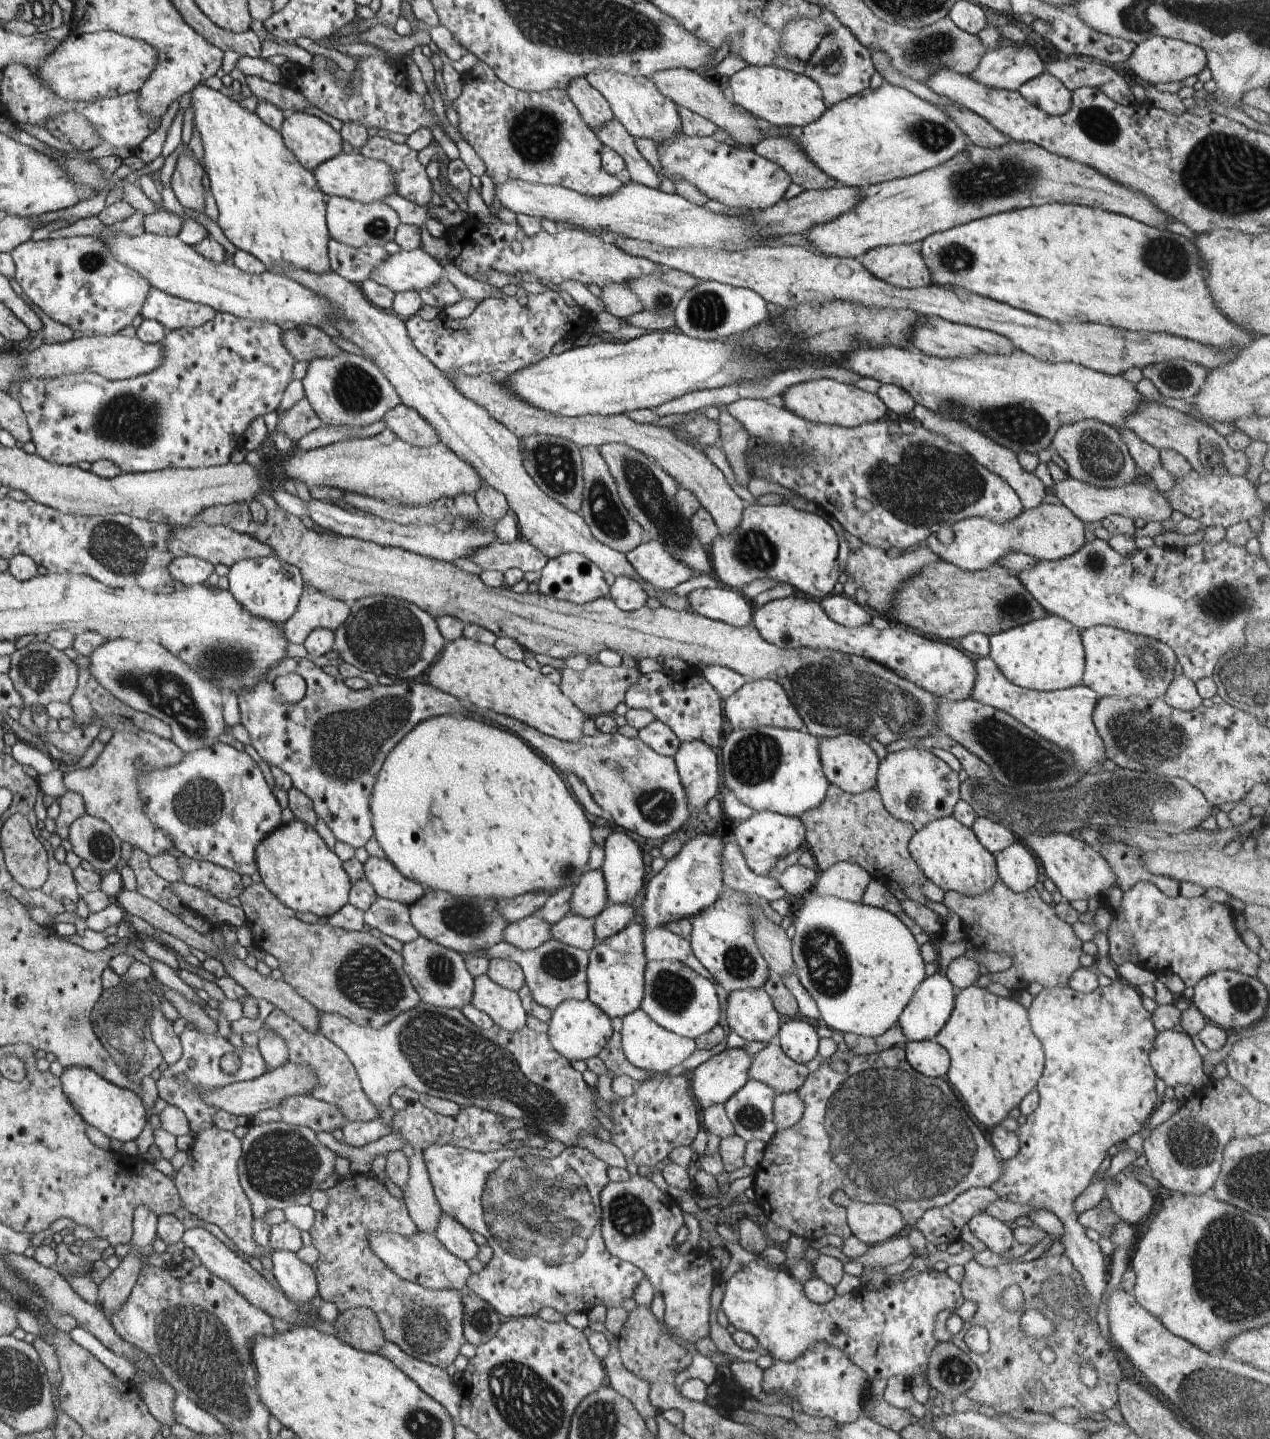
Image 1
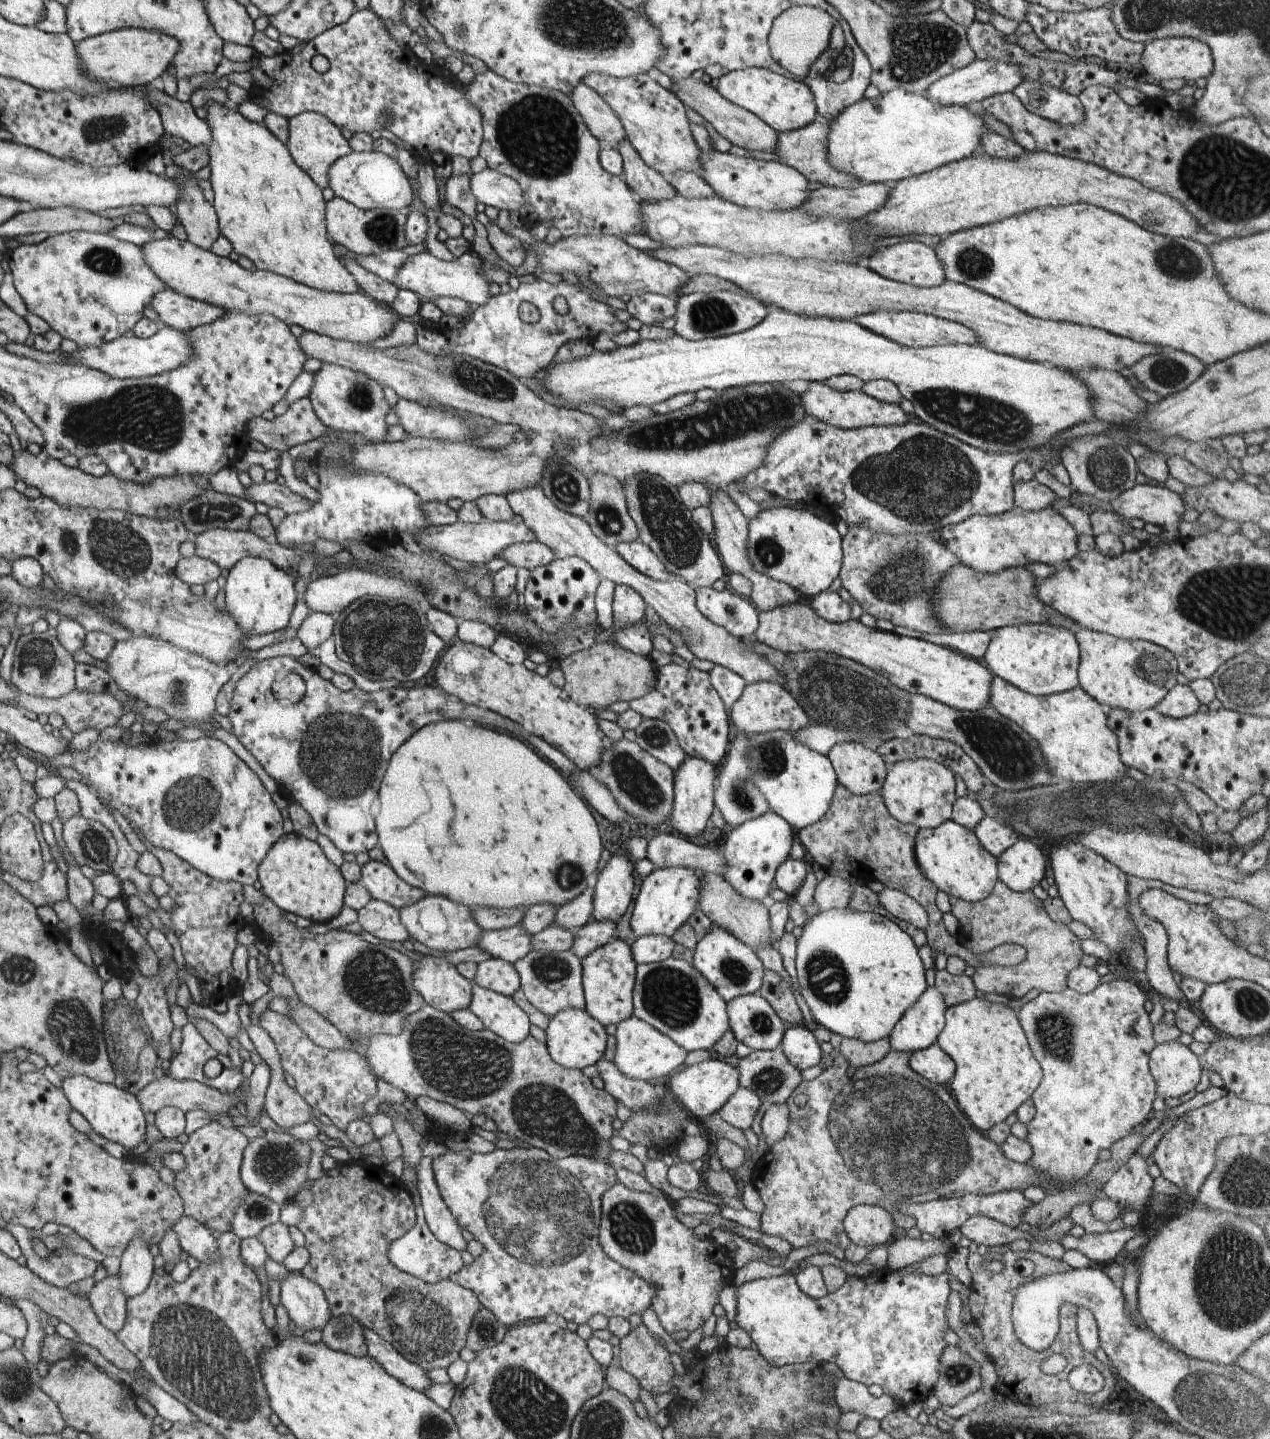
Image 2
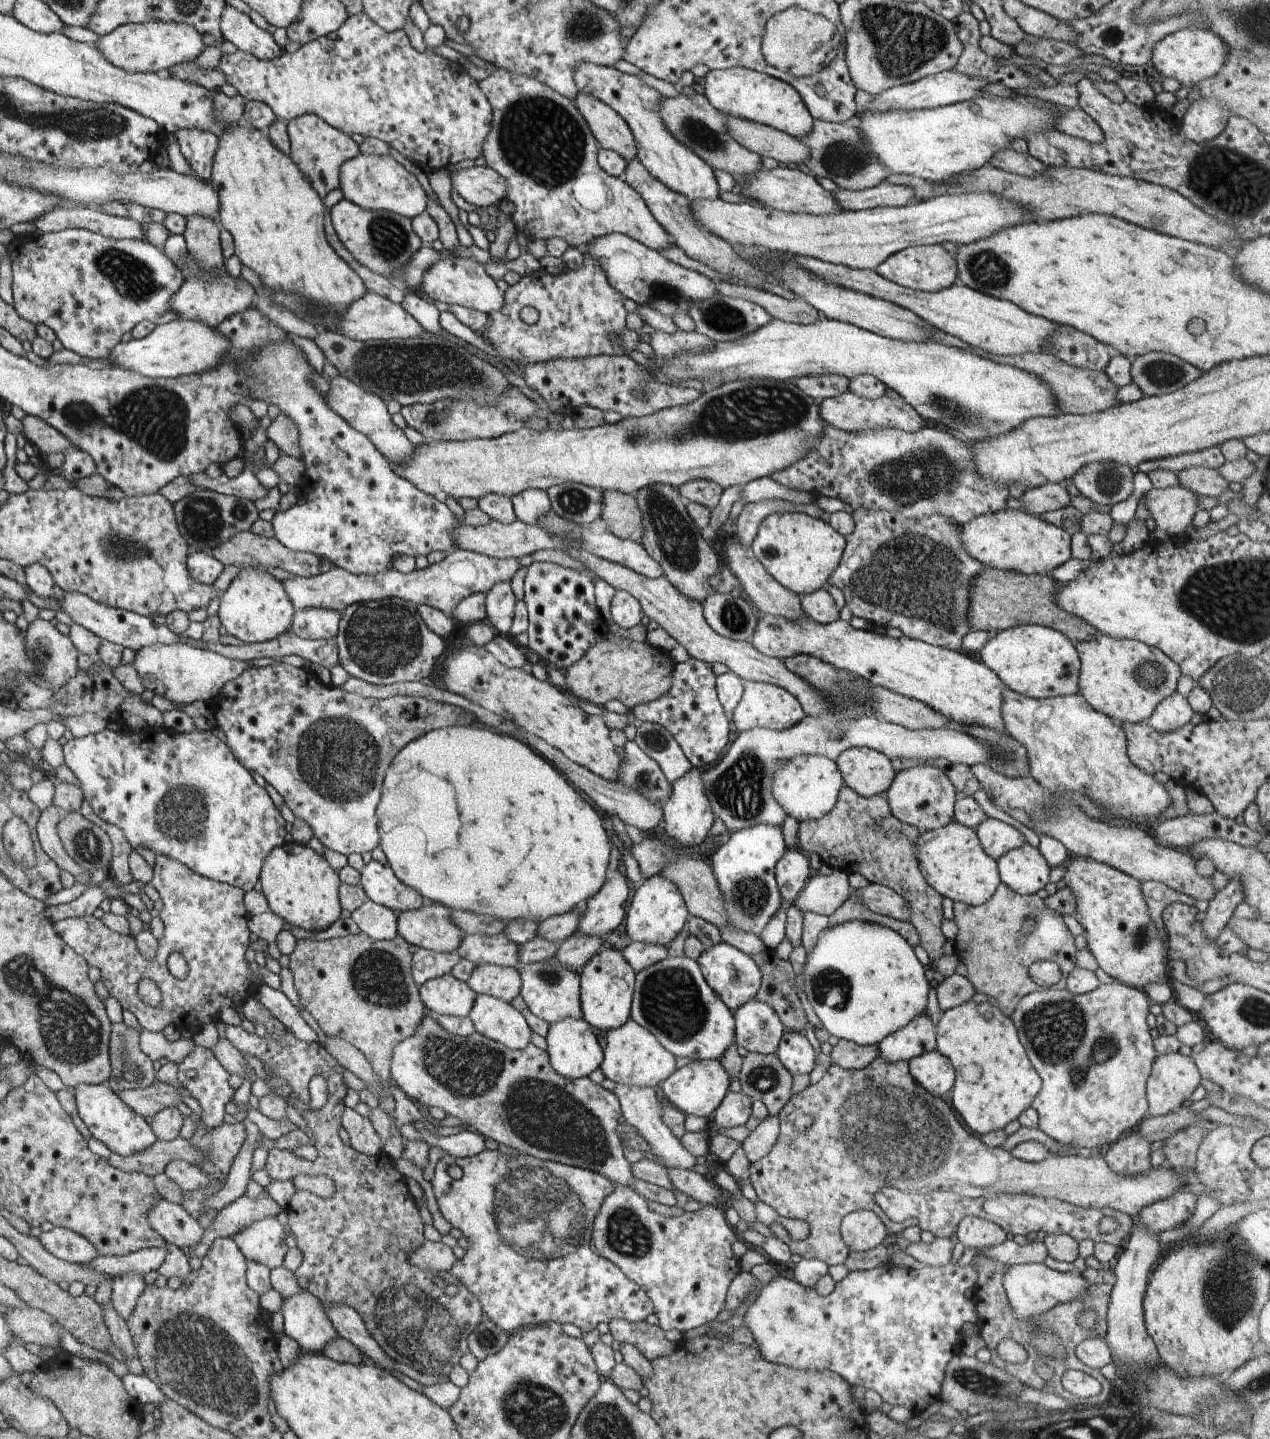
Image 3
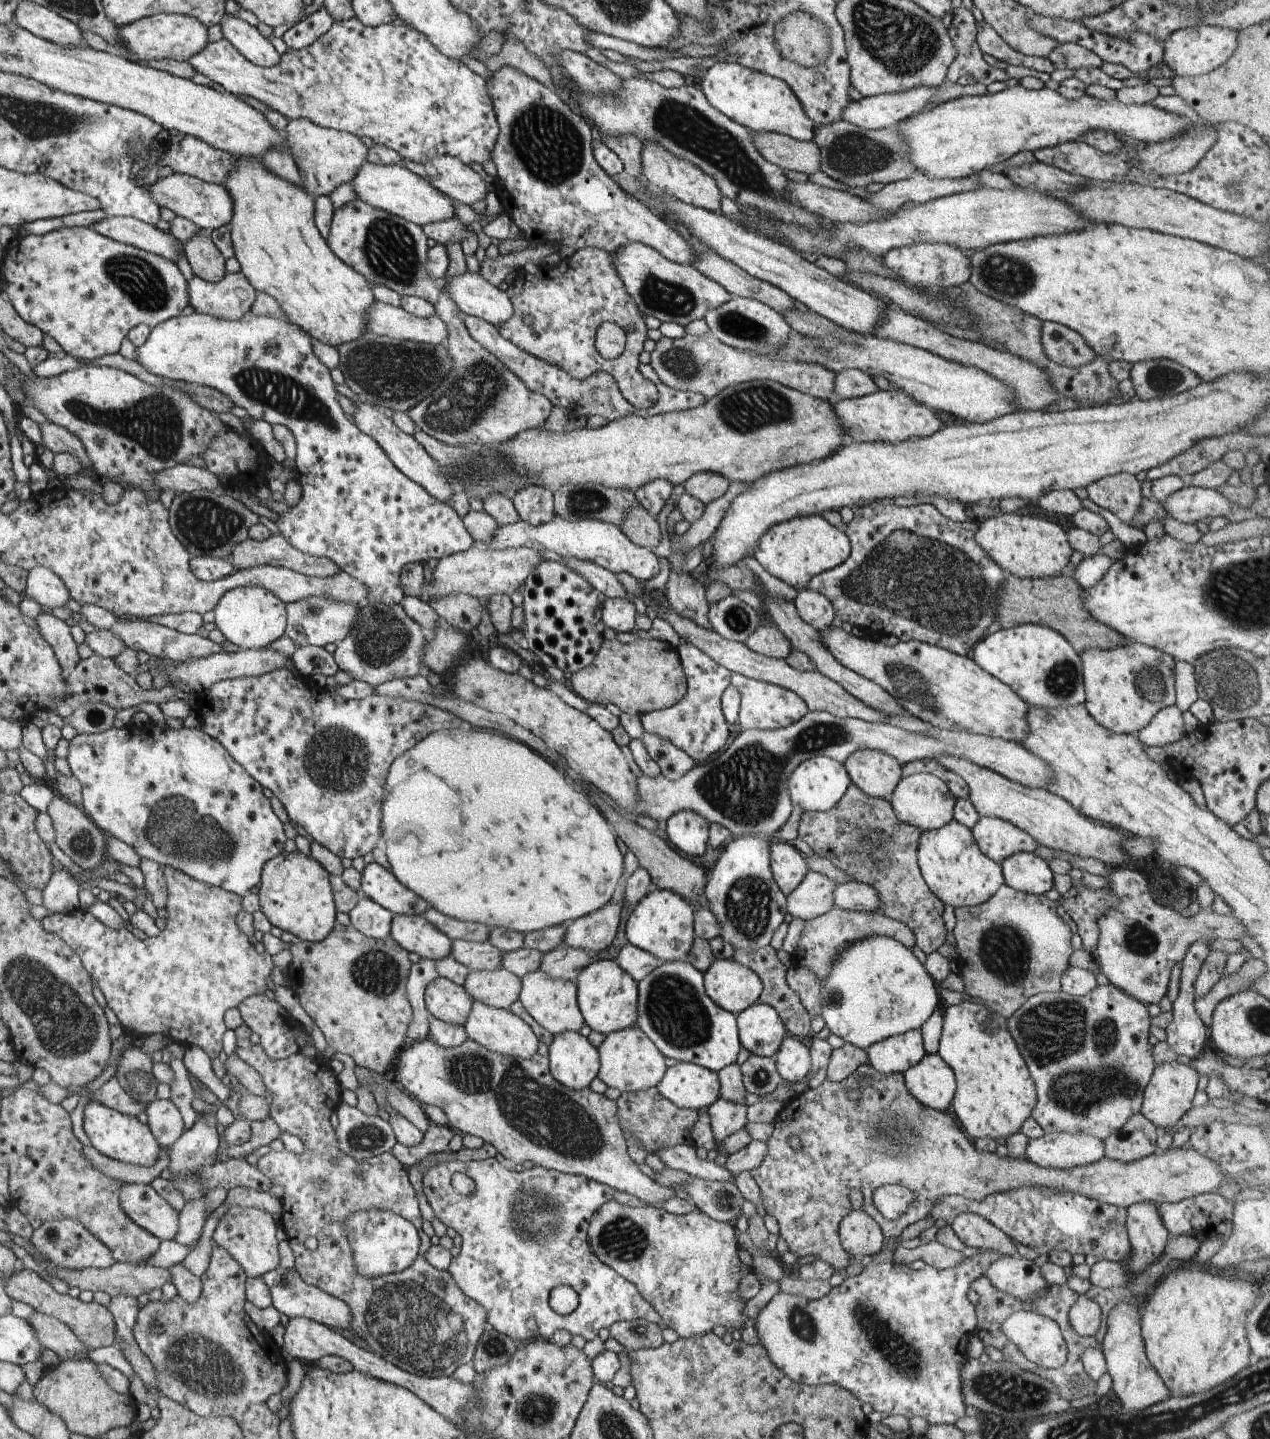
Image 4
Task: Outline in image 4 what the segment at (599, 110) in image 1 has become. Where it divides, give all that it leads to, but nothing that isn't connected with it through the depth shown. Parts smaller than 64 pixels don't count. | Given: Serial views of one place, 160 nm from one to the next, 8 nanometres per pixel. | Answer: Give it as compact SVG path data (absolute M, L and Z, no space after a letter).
M632 133L614 136L601 134L601 136L602 142L620 157L623 162L623 169L630 176L641 178L643 142Z

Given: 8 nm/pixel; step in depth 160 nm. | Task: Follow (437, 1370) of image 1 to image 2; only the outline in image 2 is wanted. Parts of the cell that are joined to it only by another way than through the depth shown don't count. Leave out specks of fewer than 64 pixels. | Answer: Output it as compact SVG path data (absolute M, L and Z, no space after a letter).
M365 1329L364 1335L365 1341L368 1343L368 1355L381 1363L394 1378L421 1393L433 1385L432 1379L426 1375L427 1370L410 1362L381 1335L370 1329Z

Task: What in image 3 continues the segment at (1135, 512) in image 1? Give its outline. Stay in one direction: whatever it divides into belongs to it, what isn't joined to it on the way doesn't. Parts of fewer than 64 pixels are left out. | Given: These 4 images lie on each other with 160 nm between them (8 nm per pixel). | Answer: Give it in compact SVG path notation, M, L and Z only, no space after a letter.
M1179 484L1165 489L1153 487L1143 500L1149 516L1154 518L1156 528L1151 532L1151 540L1163 543L1184 535L1194 514L1199 510L1198 495Z

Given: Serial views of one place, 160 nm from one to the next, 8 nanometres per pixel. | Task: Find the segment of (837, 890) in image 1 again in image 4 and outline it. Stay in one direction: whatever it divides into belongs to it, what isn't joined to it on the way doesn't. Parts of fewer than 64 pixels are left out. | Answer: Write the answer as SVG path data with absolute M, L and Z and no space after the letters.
M808 871L802 882L786 897L787 912L809 921L835 907L834 891L838 883L826 875Z

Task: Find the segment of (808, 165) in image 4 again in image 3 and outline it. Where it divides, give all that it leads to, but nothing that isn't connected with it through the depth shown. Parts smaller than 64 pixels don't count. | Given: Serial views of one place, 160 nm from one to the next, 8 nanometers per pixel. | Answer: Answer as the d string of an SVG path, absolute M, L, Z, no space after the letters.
M724 114L727 131L738 144L760 156L772 157L784 166L805 162L810 149L796 137L774 127Z

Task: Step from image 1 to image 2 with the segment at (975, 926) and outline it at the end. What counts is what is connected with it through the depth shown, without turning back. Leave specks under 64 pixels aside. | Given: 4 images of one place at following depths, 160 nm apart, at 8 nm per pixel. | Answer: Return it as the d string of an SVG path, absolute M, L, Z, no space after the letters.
M1002 881L996 882L990 896L976 902L962 900L961 898L951 896L951 913L956 916L960 924L960 932L956 939L960 944L972 949L976 954L986 954L990 949L1006 943L1022 945L1026 949L1026 956L1022 962L1008 967L1002 965L986 964L982 967L975 967L976 971L971 976L975 987L980 992L994 992L994 994L1008 994L1016 998L1024 997L1032 988L1040 990L1041 993L1058 993L1067 987L1067 976L1071 970L1080 966L1084 957L1079 939L1068 925L1056 922L1046 912L1045 902L1038 899L1032 891L1016 892L1008 888Z

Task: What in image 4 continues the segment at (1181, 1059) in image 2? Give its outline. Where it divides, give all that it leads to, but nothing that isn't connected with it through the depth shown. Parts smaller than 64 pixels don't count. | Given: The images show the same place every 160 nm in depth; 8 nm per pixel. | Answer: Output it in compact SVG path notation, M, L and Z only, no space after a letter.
M1167 1062L1155 1065L1155 1069L1150 1077L1150 1082L1146 1085L1141 1113L1152 1124L1159 1129L1172 1129L1175 1124L1188 1112L1192 1107L1192 1100L1197 1091L1198 1078L1200 1074L1194 1067L1180 1062Z

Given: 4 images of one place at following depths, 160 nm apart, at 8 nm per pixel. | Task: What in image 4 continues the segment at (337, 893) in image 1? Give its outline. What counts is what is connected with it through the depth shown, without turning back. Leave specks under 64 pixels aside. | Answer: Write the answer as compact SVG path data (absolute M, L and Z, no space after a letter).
M298 850L278 854L264 866L259 886L261 911L272 923L302 941L324 941L336 928L336 908L332 898L330 873L311 855Z

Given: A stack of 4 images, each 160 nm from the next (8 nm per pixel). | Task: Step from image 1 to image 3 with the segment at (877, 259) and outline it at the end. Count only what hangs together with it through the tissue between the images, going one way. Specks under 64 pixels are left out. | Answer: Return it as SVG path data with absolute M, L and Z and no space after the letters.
M941 245L911 246L891 254L875 270L884 278L912 290L936 292L952 286L958 278L958 267L955 258Z

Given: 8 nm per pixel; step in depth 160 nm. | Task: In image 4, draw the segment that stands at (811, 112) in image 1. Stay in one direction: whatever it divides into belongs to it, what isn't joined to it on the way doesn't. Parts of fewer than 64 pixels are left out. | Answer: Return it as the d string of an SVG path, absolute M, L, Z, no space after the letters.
M716 62L701 79L708 102L734 122L756 132L782 133L806 142L813 140L815 122L808 118L791 86L782 79L734 62Z

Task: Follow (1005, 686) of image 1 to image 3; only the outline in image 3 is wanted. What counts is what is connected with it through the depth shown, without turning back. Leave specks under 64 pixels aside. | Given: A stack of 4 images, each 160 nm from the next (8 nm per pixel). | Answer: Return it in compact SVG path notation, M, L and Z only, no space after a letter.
M1008 688L1002 693L1005 730L1027 748L1029 776L1046 790L1082 793L1103 804L1126 824L1153 828L1172 799L1164 784L1138 768L1127 753L1127 738L1119 723L1094 710L1083 694L1033 699Z

